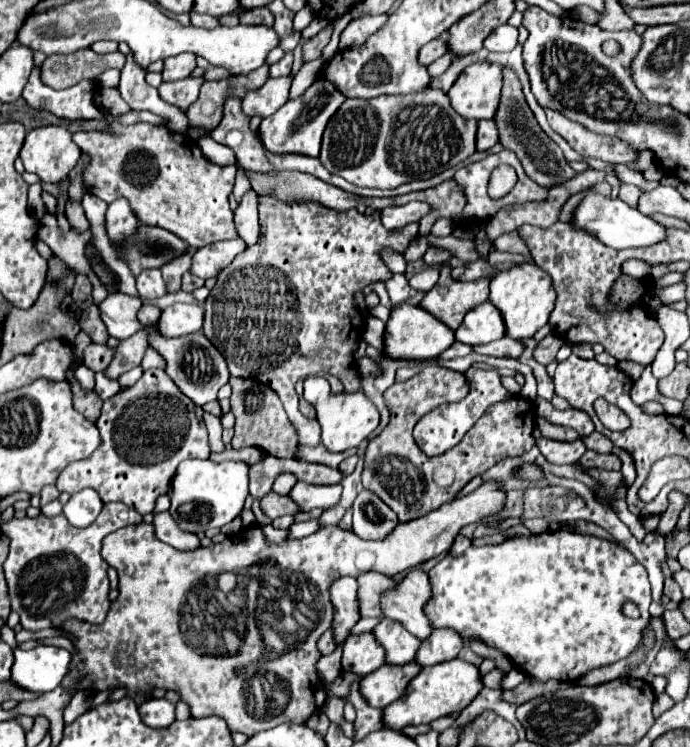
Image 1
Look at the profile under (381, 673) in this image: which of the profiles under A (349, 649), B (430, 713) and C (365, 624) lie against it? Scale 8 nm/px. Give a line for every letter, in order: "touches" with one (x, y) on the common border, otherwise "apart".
A: touches (374, 670)
B: touches (404, 690)
C: apart

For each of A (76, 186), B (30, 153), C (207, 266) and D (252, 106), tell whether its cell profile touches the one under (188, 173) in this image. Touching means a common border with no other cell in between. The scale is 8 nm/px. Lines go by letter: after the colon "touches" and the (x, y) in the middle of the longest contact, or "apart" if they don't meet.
A: touches (81, 171)
B: touches (76, 144)
C: touches (215, 241)
D: apart

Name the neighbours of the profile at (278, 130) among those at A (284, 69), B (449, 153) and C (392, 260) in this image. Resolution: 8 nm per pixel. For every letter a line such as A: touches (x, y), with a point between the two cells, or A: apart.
A: apart
B: touches (325, 127)
C: apart

